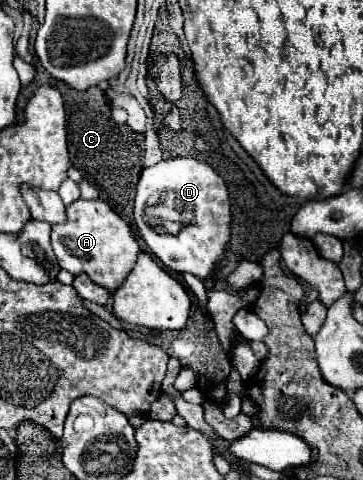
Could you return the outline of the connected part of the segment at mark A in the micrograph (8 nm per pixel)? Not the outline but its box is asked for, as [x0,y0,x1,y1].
[52,199,140,293]

